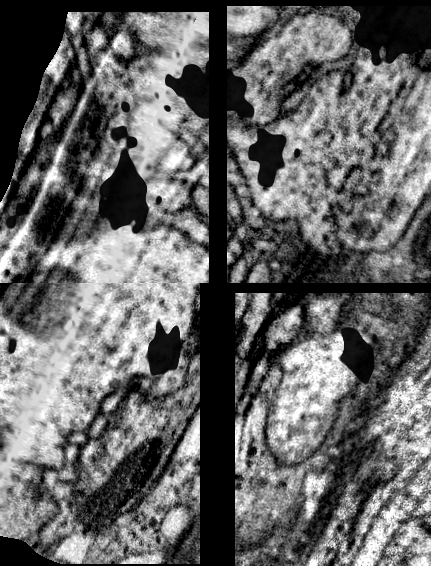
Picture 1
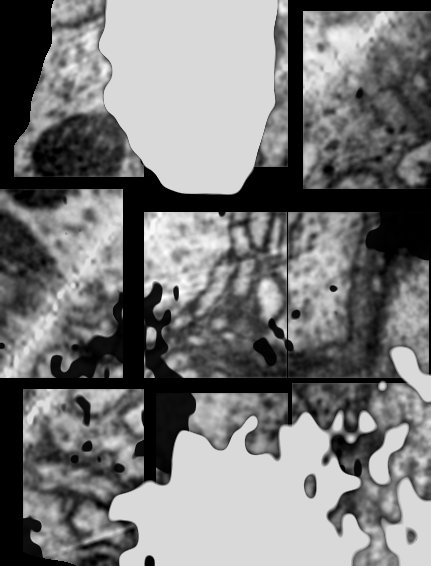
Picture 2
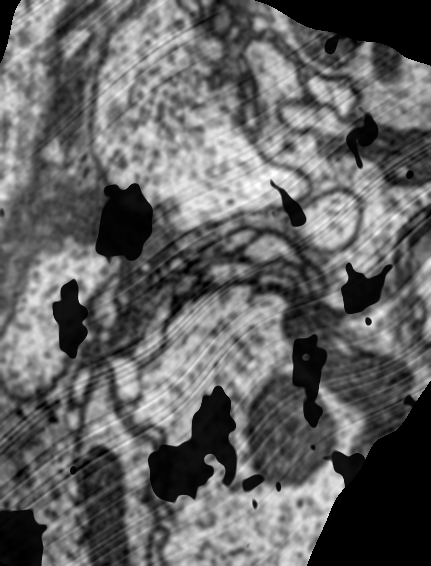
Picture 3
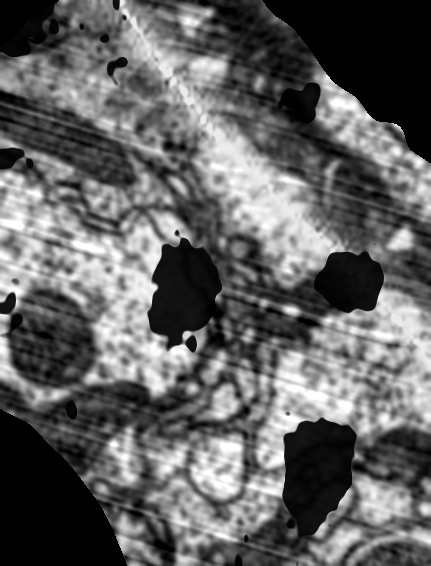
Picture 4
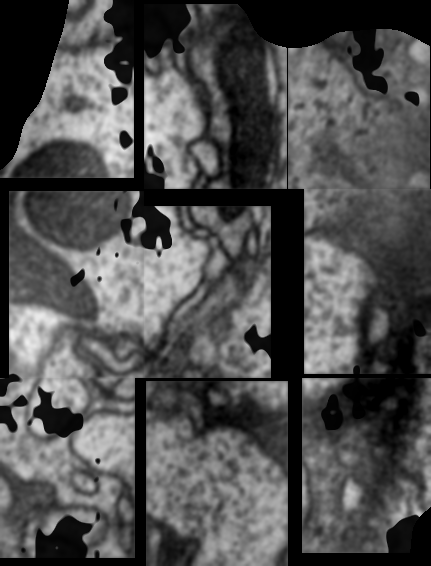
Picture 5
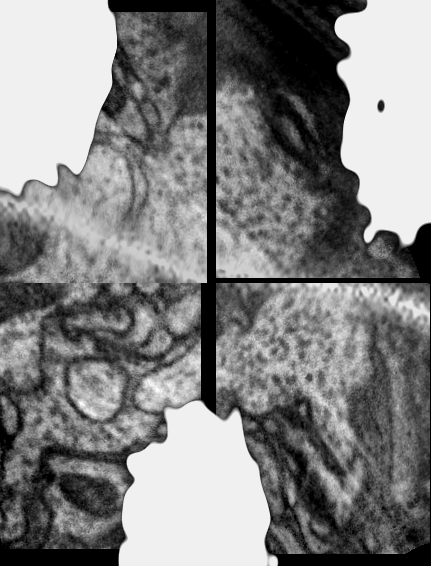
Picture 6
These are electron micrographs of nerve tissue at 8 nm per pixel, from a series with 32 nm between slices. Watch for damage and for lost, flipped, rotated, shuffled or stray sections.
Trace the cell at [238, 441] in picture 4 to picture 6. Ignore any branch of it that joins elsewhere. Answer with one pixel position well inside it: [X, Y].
[95, 386]

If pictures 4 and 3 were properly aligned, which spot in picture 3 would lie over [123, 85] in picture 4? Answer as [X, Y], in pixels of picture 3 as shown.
[29, 491]

